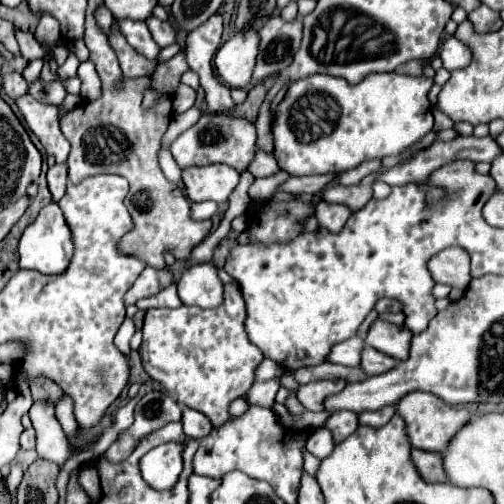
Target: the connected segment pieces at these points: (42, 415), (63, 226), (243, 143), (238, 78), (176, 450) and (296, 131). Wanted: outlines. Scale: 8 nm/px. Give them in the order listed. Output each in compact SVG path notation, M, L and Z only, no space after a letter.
M34 403L28 415L32 419L32 427L36 429L38 455L54 461L61 468L74 455L74 449L54 415L54 407L48 403Z
M48 203L46 207L42 207L36 221L26 227L26 231L18 243L18 253L20 253L20 267L22 269L36 269L46 275L62 273L70 265L70 259L74 255L72 231L70 231L58 203Z
M202 115L196 125L192 125L172 143L170 151L182 169L188 165L226 163L242 173L256 153L256 129L246 119L236 119L232 115Z
M256 31L236 33L214 55L216 75L228 89L240 89L250 83L256 61Z
M164 443L148 451L142 461L142 477L158 491L172 489L182 473L182 445Z
M372 73L358 85L348 85L344 79L328 75L312 75L308 79L292 83L286 91L286 97L276 107L276 119L272 123L274 155L280 169L290 175L342 173L370 159L382 161L386 157L404 153L432 131L434 115L432 105L426 97L432 85L434 79L430 77L410 77L400 73Z

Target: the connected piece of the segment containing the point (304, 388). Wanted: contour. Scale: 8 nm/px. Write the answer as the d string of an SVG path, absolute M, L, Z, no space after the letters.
M322 379L322 381L301 385L296 397L306 410L322 412L323 408L312 408L312 404L321 404L327 396L336 393L336 391L342 391L346 385L348 385L346 379Z

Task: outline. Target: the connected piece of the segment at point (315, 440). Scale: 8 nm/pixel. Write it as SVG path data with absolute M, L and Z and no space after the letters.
M316 429L316 431L312 431L306 449L308 449L312 455L316 455L318 459L326 459L326 457L332 453L332 449L334 449L332 435L330 435L326 429Z

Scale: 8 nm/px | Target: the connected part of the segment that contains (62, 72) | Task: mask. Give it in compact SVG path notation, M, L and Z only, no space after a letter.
M70 53L70 59L68 59L64 65L60 65L60 69L58 69L58 75L60 75L62 79L74 77L74 75L76 75L76 69L78 69L78 65L80 65L80 59L78 59L74 53Z

